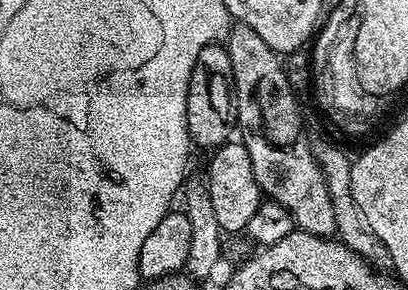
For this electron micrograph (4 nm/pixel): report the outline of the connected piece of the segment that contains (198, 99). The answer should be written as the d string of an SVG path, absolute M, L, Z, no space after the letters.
M211 43L198 53L198 61L194 61L194 69L188 82L186 97L186 125L188 136L198 148L215 149L223 147L233 138L232 130L237 130L236 122L236 92L232 90L234 73L230 69L230 57L227 46Z

